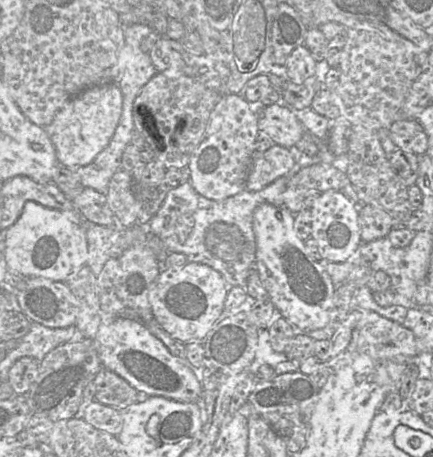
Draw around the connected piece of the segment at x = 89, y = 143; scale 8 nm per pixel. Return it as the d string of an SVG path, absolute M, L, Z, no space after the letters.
M105 83L89 87L69 100L56 114L48 126L44 127L56 151L60 165L68 168L80 167L91 163L108 145L122 114L122 93L118 84Z

